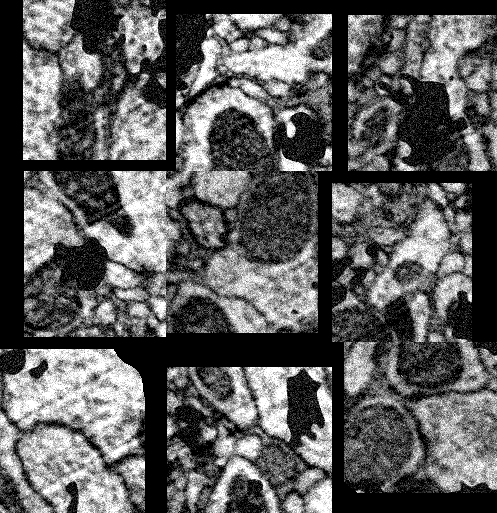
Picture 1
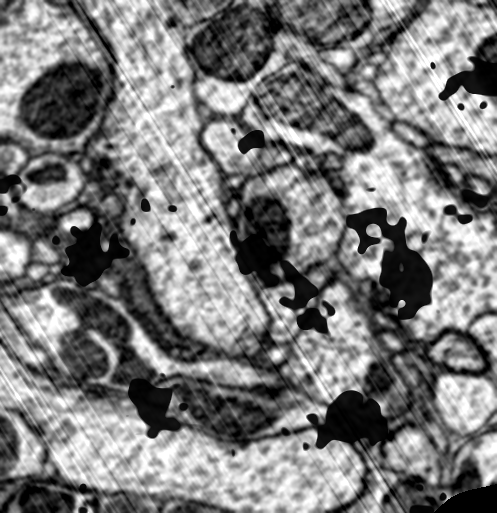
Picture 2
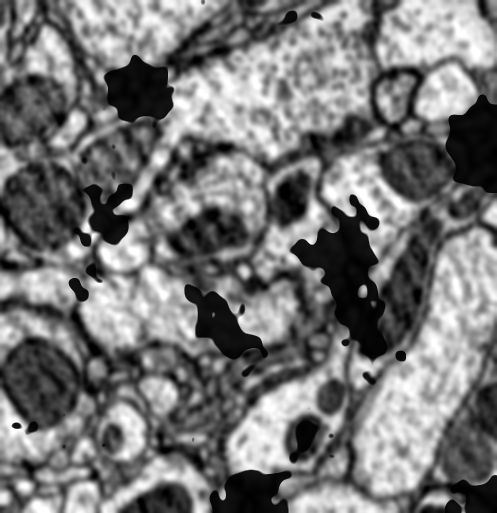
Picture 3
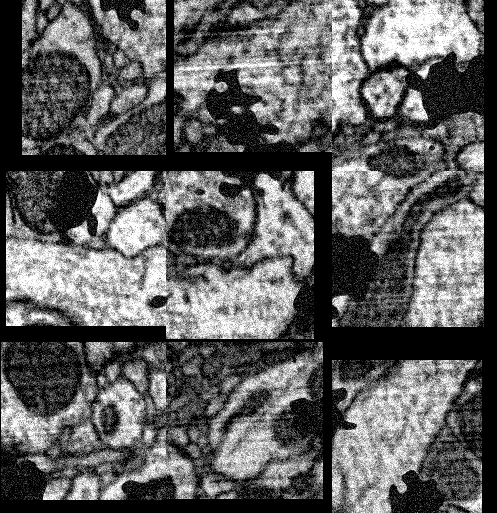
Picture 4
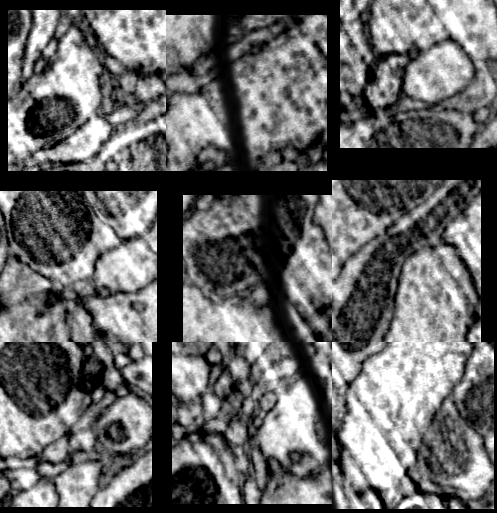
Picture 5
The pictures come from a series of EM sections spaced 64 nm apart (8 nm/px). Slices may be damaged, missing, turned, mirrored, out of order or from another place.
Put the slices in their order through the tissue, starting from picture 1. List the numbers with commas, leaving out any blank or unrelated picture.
1, 5, 3, 4, 2

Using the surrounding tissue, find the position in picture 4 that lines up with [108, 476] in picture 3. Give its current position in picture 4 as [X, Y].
[108, 462]

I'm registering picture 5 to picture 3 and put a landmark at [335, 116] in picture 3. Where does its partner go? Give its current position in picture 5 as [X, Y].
[310, 134]

